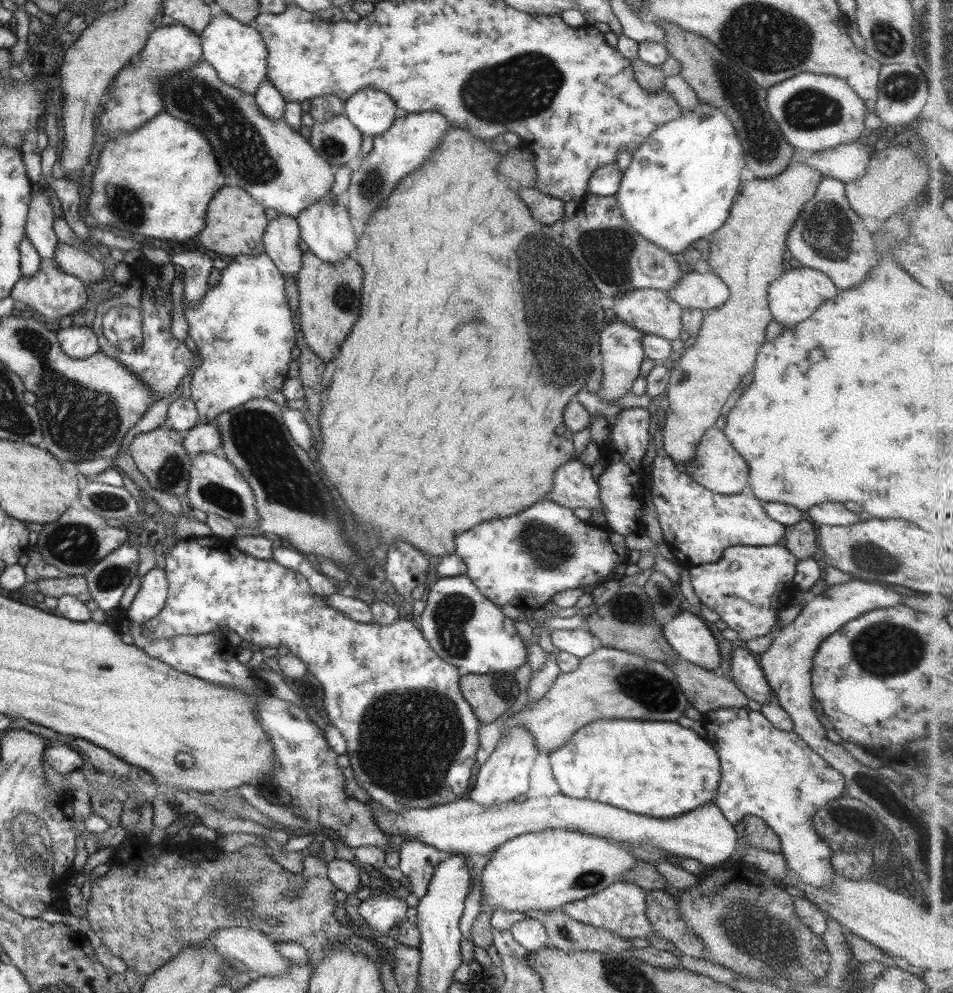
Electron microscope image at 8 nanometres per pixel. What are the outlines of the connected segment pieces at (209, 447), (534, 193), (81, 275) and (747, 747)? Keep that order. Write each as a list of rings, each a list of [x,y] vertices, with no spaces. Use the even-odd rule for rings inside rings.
[[[214,422],[198,423],[183,433],[182,444],[189,456],[210,451],[220,453],[221,435]]]
[[[534,187],[517,188],[518,195],[527,205],[531,216],[539,223],[544,225],[557,224],[563,218],[562,200],[542,193]]]
[[[57,241],[53,260],[61,271],[75,276],[84,286],[105,281],[103,265],[93,259],[87,251],[79,250],[71,245]]]
[[[749,707],[741,708],[718,708],[712,711],[706,712],[702,715],[701,723],[703,730],[705,730],[705,742],[711,744],[713,750],[717,753],[719,764],[720,764],[720,779],[716,790],[716,795],[713,797],[712,802],[717,806],[717,809],[721,811],[721,815],[725,818],[725,821],[729,821],[729,824],[735,825],[739,820],[743,819],[743,816],[757,816],[761,820],[765,821],[766,826],[771,828],[777,835],[780,842],[780,853],[784,858],[785,874],[784,880],[786,882],[802,882],[808,884],[813,888],[818,886],[828,886],[834,877],[834,870],[832,869],[830,860],[832,857],[831,849],[825,844],[824,840],[820,839],[817,831],[813,828],[812,820],[813,815],[821,806],[835,800],[841,796],[845,796],[844,790],[844,778],[833,770],[818,754],[815,754],[792,730],[782,731],[781,729],[775,728],[761,713],[749,709]]]

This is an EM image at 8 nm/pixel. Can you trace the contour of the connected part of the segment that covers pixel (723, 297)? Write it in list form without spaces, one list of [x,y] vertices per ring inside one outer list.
[[[713,272],[682,274],[678,284],[667,294],[682,308],[696,308],[702,312],[720,307],[728,299],[730,290]]]

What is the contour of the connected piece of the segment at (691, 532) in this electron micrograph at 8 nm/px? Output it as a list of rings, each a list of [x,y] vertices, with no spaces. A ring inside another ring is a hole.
[[[662,448],[655,450],[652,463],[652,484],[648,491],[651,502],[657,511],[663,542],[669,548],[679,568],[691,568],[701,564],[713,563],[722,556],[722,551],[731,546],[773,546],[783,541],[785,527],[765,515],[762,502],[747,491],[731,496],[715,494],[694,480],[685,472],[679,472],[678,465],[666,455]]]

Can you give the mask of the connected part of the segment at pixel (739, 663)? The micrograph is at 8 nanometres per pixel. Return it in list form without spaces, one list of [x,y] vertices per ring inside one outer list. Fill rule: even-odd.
[[[733,646],[729,656],[731,662],[728,674],[731,675],[733,684],[747,699],[755,700],[759,704],[775,701],[761,673],[762,667],[759,667],[749,650]]]

